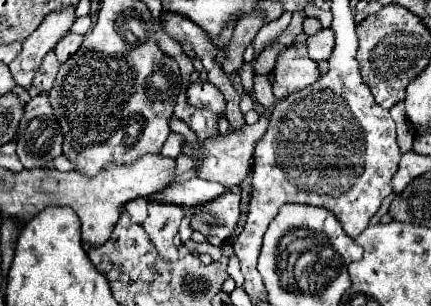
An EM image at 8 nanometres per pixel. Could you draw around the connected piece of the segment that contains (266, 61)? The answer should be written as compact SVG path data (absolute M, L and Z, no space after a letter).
M281 44L267 46L267 48L261 52L261 56L259 56L259 58L253 62L255 70L257 70L259 74L269 74L269 72L273 70L273 66L275 66L277 56L279 56L283 50L287 50L287 46L281 46Z

